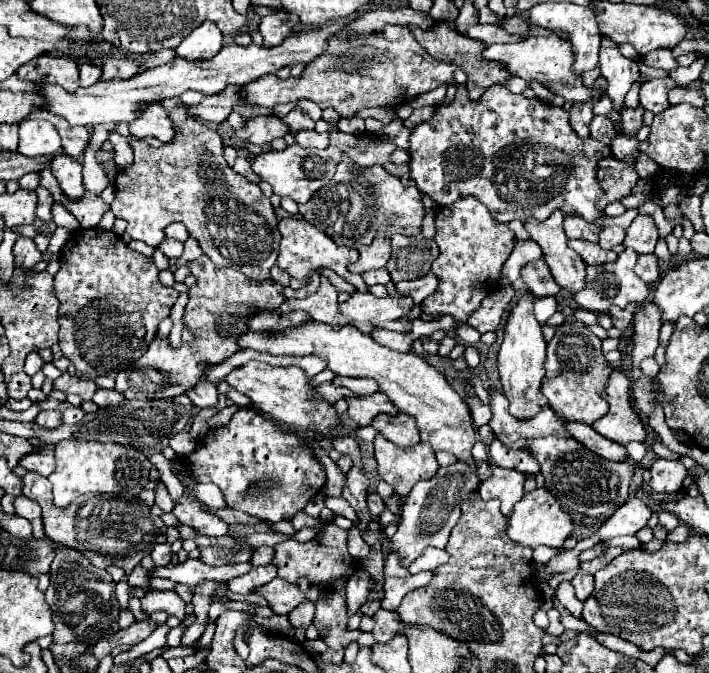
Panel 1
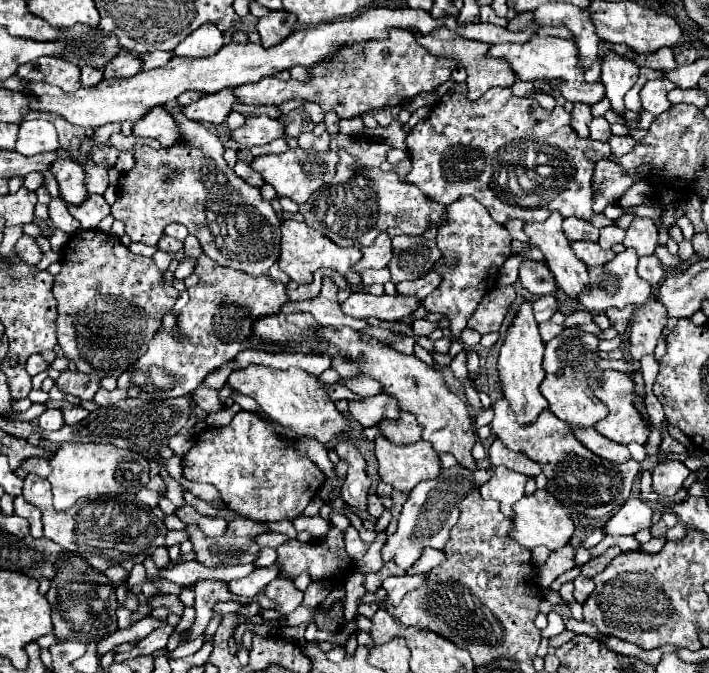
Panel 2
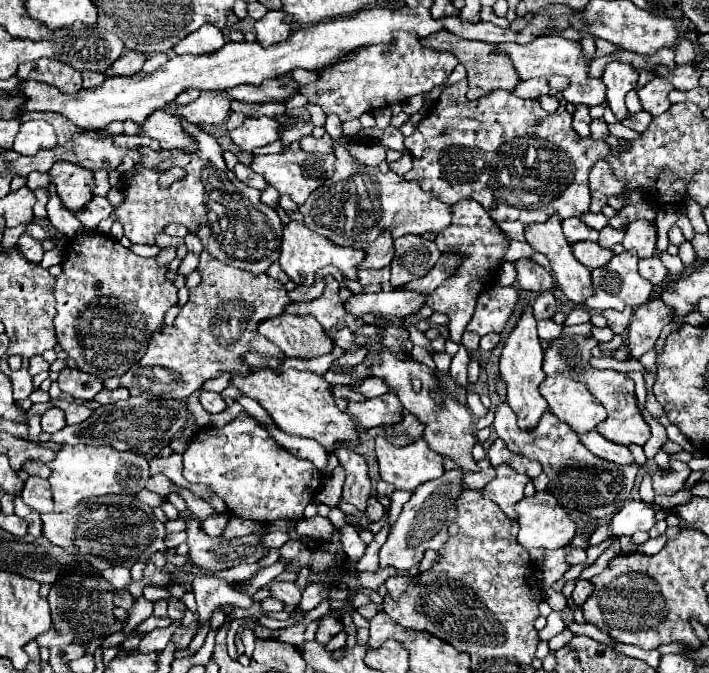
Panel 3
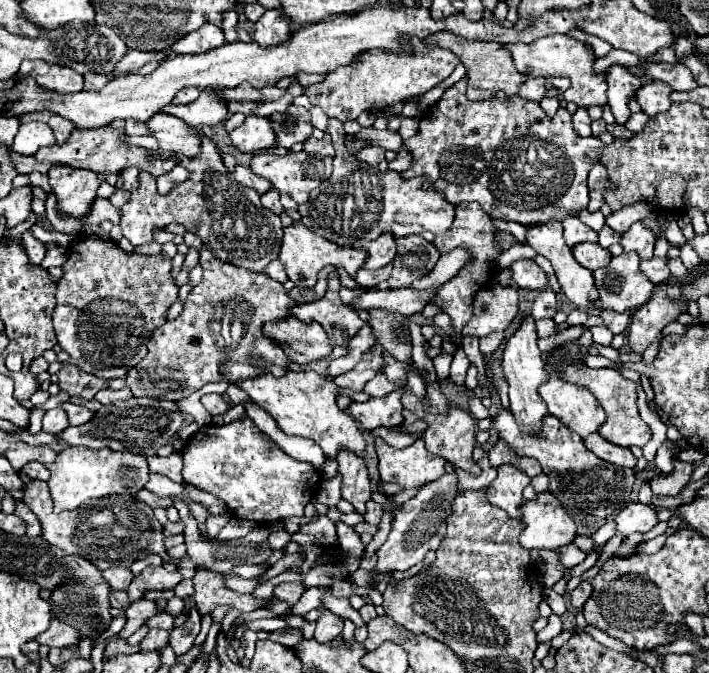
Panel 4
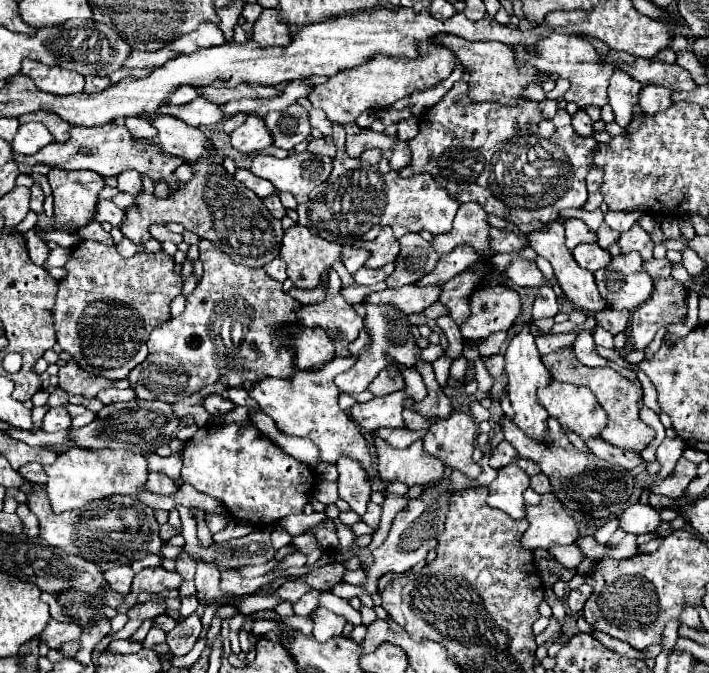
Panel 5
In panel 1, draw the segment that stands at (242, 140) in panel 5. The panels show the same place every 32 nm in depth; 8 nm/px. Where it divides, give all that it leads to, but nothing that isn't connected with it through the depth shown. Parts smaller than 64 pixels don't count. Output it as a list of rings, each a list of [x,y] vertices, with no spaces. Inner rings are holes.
[[[258,116],[258,118],[252,118],[246,122],[246,128],[244,130],[238,130],[236,136],[240,140],[248,140],[252,144],[266,144],[274,138],[282,138],[290,132],[290,128],[276,116]]]

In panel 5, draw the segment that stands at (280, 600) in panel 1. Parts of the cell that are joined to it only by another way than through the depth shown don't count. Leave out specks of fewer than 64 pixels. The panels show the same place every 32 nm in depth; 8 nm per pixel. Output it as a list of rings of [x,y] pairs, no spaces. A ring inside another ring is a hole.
[[[284,582],[284,584],[276,590],[276,594],[278,594],[282,600],[294,604],[294,602],[296,602],[304,592],[308,592],[308,590],[310,590],[310,586],[306,586],[304,582]]]

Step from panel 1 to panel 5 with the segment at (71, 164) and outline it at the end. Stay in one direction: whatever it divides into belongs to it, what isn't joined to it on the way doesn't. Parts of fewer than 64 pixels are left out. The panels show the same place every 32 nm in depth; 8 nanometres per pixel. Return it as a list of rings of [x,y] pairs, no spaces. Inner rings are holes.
[[[50,170],[48,182],[54,192],[54,216],[58,224],[86,226],[98,202],[98,192],[104,186],[100,174],[92,170]]]

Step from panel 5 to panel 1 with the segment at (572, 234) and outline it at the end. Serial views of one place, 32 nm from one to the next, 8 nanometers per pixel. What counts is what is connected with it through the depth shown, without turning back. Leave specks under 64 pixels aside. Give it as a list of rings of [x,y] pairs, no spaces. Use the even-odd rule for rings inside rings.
[[[578,214],[566,216],[564,230],[568,238],[580,238],[580,240],[590,240],[590,242],[598,242],[598,234],[600,234],[598,226],[586,226],[586,220],[578,218]]]

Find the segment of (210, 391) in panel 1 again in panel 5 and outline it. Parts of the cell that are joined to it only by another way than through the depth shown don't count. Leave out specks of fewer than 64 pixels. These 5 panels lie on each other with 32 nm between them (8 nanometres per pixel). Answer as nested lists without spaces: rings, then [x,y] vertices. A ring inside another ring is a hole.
[[[208,394],[204,398],[204,408],[212,414],[212,416],[218,416],[218,414],[226,414],[228,410],[234,408],[234,404],[230,400],[224,400],[220,394]]]

